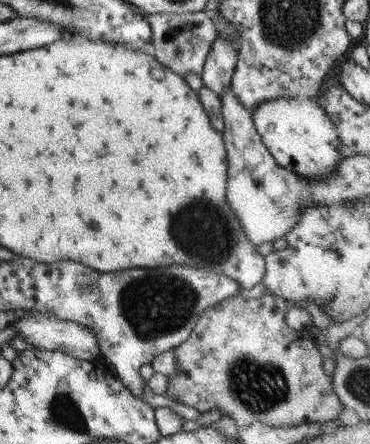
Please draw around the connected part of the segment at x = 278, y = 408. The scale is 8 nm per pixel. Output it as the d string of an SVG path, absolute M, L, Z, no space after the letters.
M266 293L256 299L248 299L246 296L241 297L241 295L236 294L227 297L227 299L221 299L221 302L213 305L213 307L207 307L197 319L195 327L189 333L189 338L173 349L173 355L175 355L175 361L177 361L177 375L167 378L167 391L165 391L164 396L167 398L175 397L181 404L197 409L201 414L212 408L217 409L221 416L228 416L229 419L233 419L238 427L245 427L247 424L254 422L260 422L275 428L297 427L297 425L305 425L305 423L319 423L323 426L337 420L345 407L343 407L343 403L339 403L339 399L333 391L332 376L327 376L323 372L320 363L321 356L308 331L291 330L285 325L284 316L288 308L289 305L281 297Z

